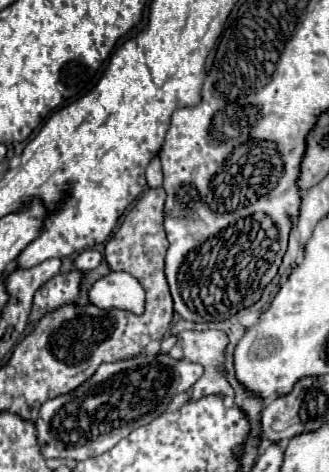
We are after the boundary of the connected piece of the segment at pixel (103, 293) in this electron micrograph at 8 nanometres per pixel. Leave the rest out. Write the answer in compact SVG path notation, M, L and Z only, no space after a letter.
M111 272L89 288L89 302L99 308L125 308L133 314L141 314L145 292L131 274Z

